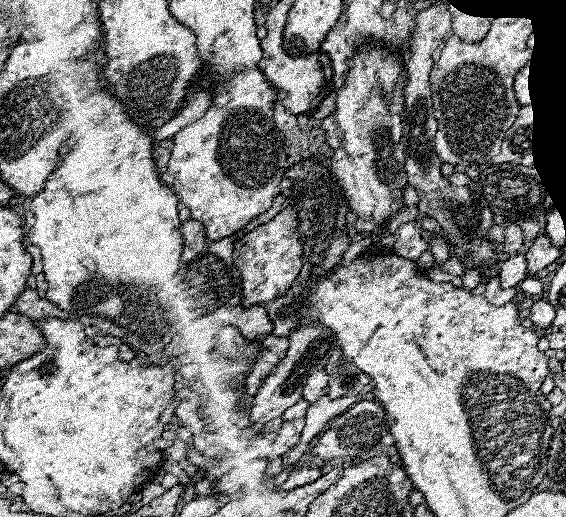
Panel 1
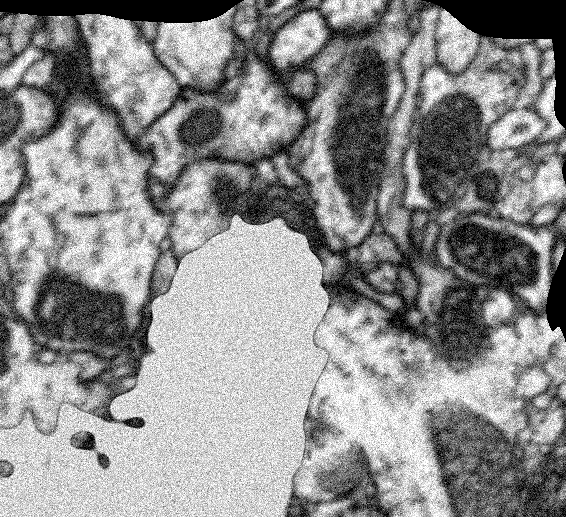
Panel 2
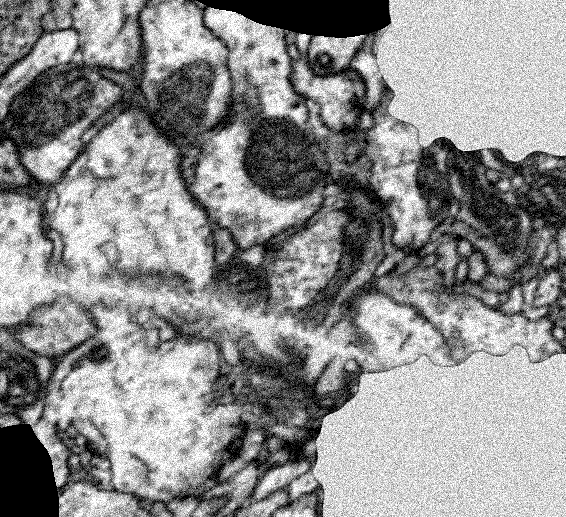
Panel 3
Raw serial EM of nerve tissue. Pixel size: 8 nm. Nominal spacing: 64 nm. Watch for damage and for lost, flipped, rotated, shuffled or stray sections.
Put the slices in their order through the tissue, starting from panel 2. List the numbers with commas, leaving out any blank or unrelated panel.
2, 1, 3

